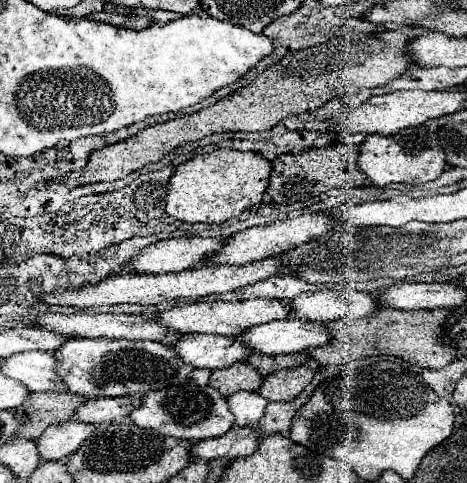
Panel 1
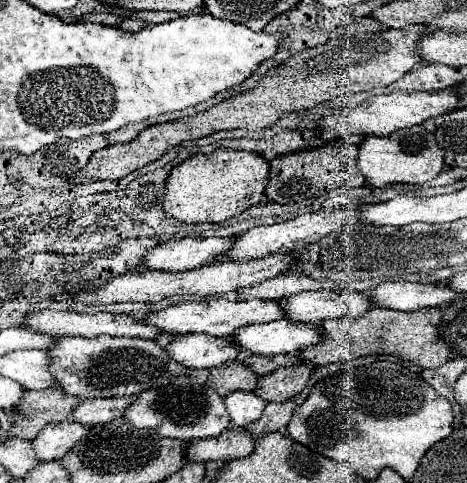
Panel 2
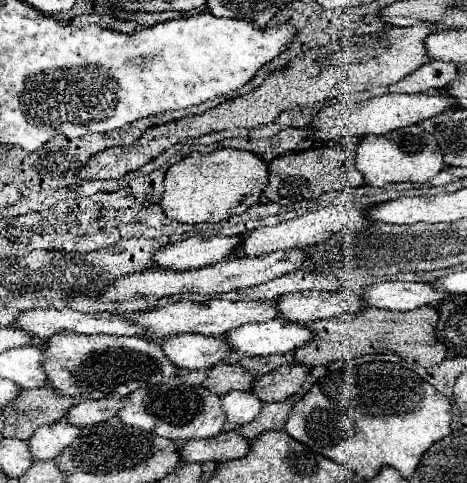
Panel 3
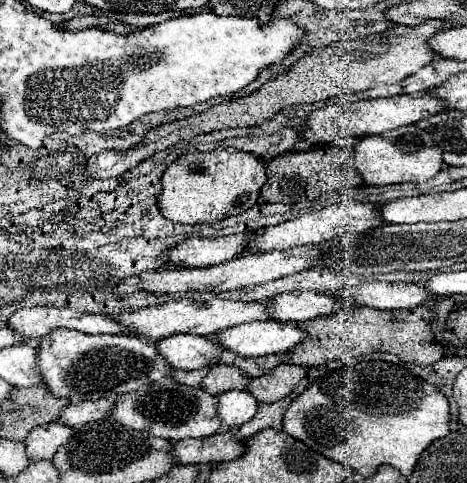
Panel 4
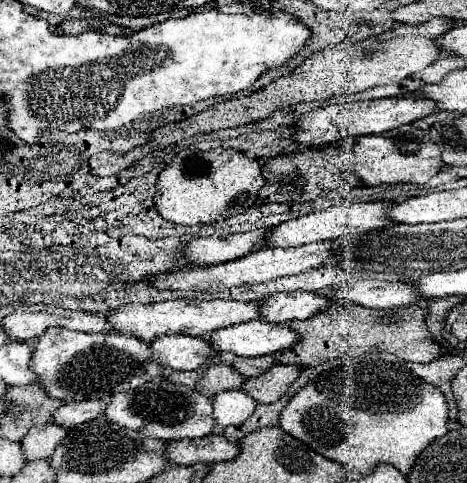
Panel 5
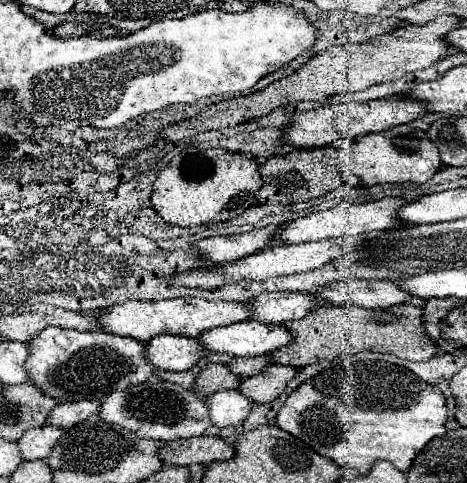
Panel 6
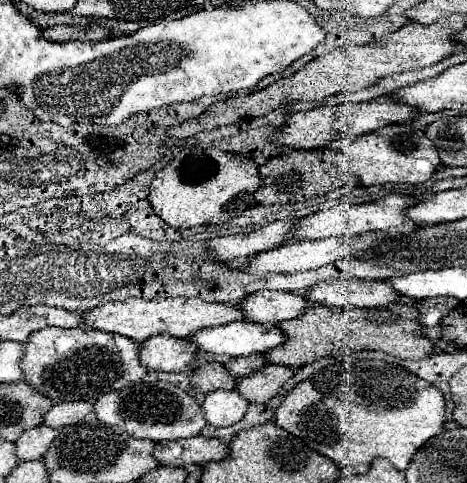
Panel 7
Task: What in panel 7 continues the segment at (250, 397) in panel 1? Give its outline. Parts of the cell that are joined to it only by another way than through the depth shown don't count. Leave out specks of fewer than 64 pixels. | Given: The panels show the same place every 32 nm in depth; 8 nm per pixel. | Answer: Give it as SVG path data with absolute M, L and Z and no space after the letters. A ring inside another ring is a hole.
M216 390L206 394L200 406L208 424L220 428L236 424L246 414L248 400L244 400L236 390Z

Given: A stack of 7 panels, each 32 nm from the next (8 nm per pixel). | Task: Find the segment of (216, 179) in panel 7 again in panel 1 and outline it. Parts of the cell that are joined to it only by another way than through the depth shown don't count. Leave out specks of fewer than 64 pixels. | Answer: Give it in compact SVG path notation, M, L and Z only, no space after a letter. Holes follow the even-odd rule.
M218 148L204 156L194 156L176 166L166 196L166 212L180 222L208 222L220 224L240 212L262 202L268 186L272 164L256 152L238 152L230 148Z

